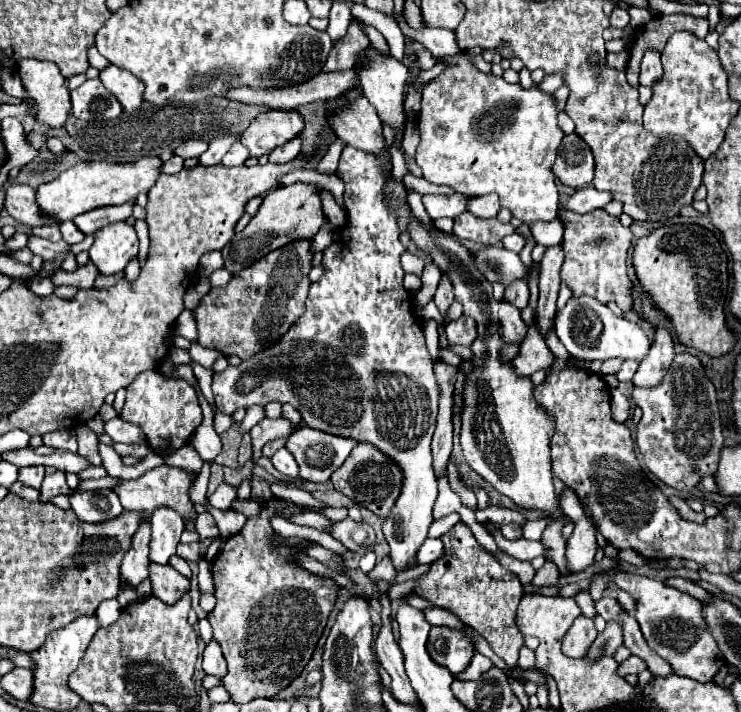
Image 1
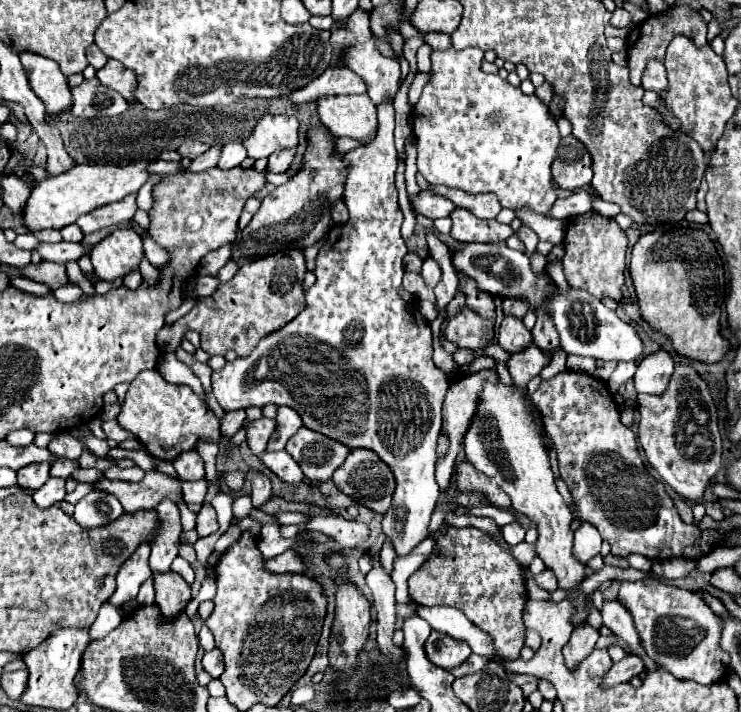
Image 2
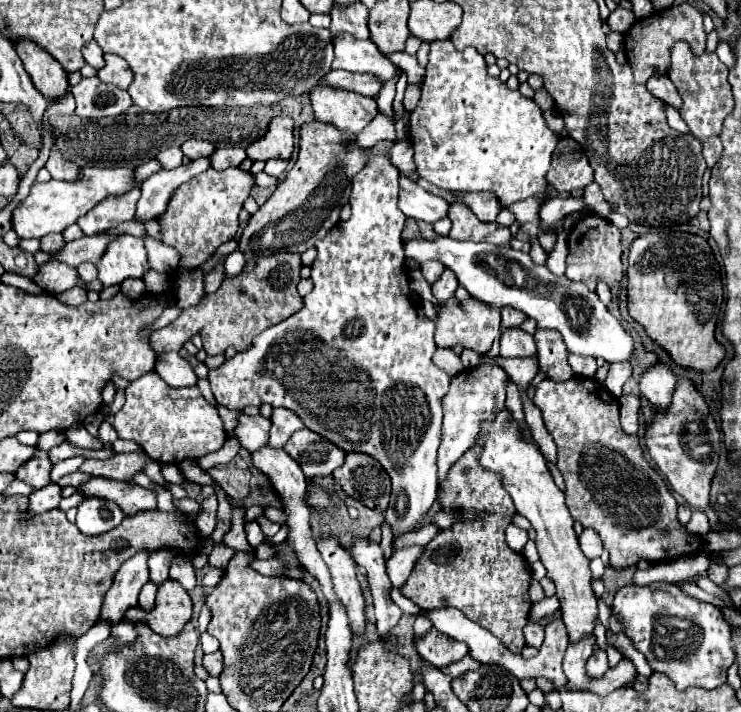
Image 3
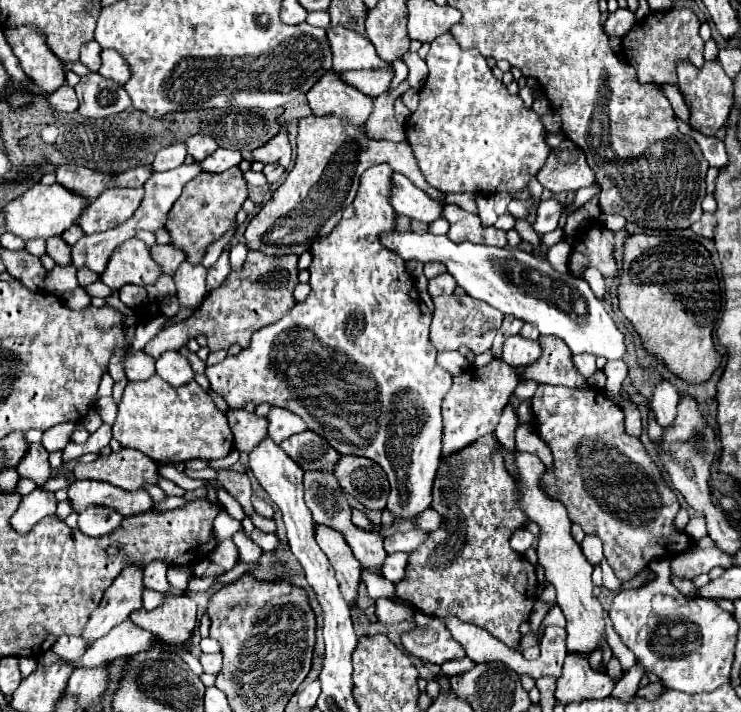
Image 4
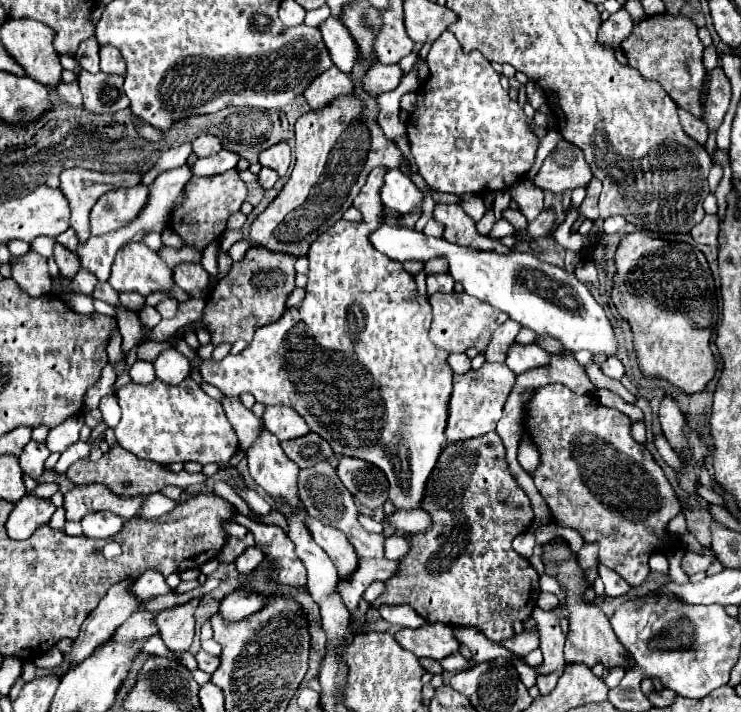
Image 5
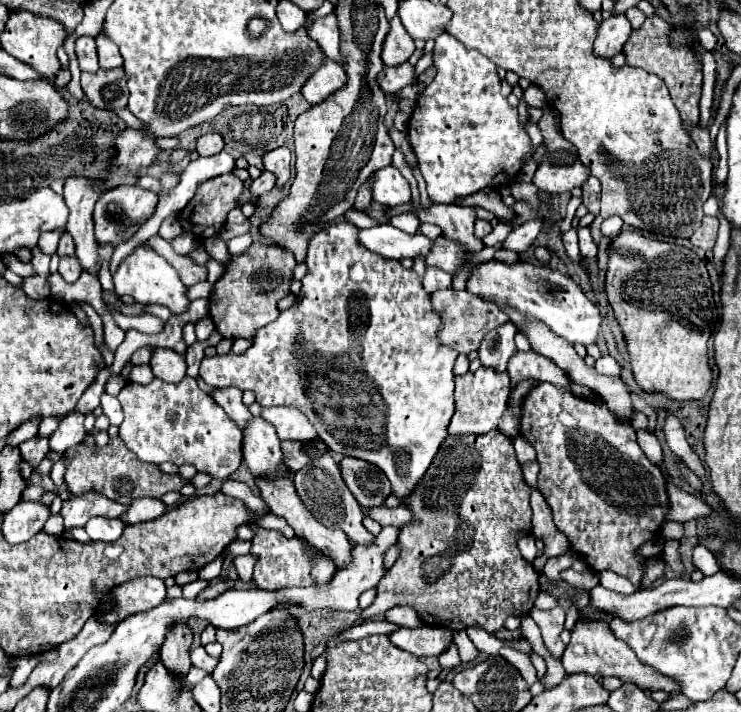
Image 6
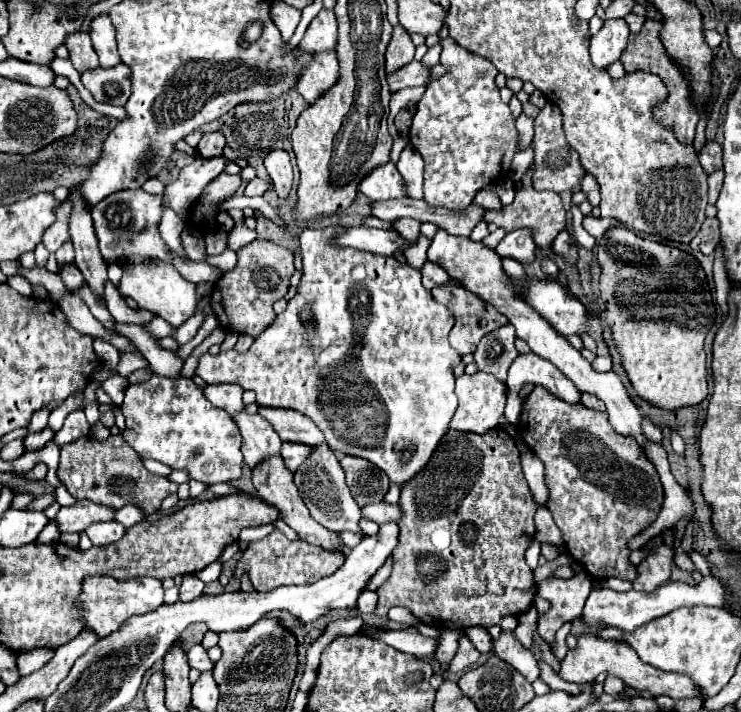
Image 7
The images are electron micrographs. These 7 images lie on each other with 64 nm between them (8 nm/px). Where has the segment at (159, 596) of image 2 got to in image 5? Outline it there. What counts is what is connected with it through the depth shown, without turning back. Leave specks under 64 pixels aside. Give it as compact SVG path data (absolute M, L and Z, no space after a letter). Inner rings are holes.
M200 597L174 606L168 610L162 610L156 618L160 636L170 652L174 652L174 658L180 662L180 654L186 652L194 638L194 610L199 605Z

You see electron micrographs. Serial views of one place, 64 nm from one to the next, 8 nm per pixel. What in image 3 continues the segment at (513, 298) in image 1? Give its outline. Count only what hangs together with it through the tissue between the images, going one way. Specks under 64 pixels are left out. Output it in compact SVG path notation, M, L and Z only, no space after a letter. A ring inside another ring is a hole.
M502 308L502 330L508 328L520 328L520 324L524 322L524 314L512 310L512 308Z

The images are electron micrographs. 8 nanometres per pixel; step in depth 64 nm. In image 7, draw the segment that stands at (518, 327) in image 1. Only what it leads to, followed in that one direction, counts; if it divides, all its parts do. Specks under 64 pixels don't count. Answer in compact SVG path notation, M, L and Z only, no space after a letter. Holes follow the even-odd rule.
M520 354L510 370L508 370L508 402L506 402L506 418L510 424L518 424L520 418L520 398L518 398L518 390L526 384L538 384L544 386L550 394L554 394L556 398L562 398L568 404L580 404L580 390L574 386L572 380L568 380L564 374L560 374L560 370L556 370L556 366L552 366L552 362L540 358L538 354Z

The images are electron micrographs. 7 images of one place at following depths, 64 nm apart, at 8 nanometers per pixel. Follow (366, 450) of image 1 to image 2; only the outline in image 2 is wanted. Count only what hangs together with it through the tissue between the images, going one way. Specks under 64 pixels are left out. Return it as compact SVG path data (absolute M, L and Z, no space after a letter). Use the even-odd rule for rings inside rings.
M352 450L348 454L348 458L344 460L344 464L334 472L332 480L340 492L348 494L358 504L362 504L374 512L380 512L380 514L386 514L386 510L390 508L392 494L396 488L392 472L372 450Z

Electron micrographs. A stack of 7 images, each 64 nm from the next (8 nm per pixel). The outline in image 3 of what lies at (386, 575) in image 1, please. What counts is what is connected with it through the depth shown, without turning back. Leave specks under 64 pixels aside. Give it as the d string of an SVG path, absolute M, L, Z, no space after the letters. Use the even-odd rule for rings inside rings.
M384 521L381 525L382 539L380 546L384 552L385 560L387 560L393 552L393 534L390 526Z

